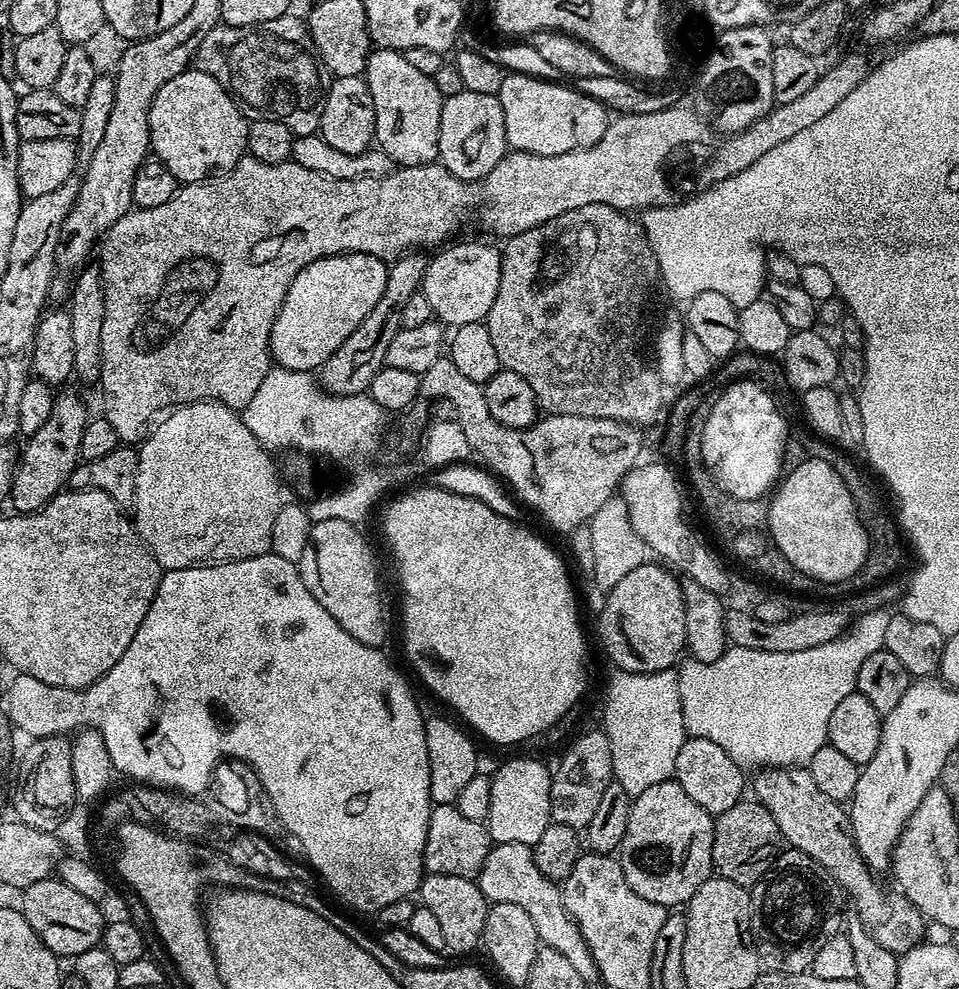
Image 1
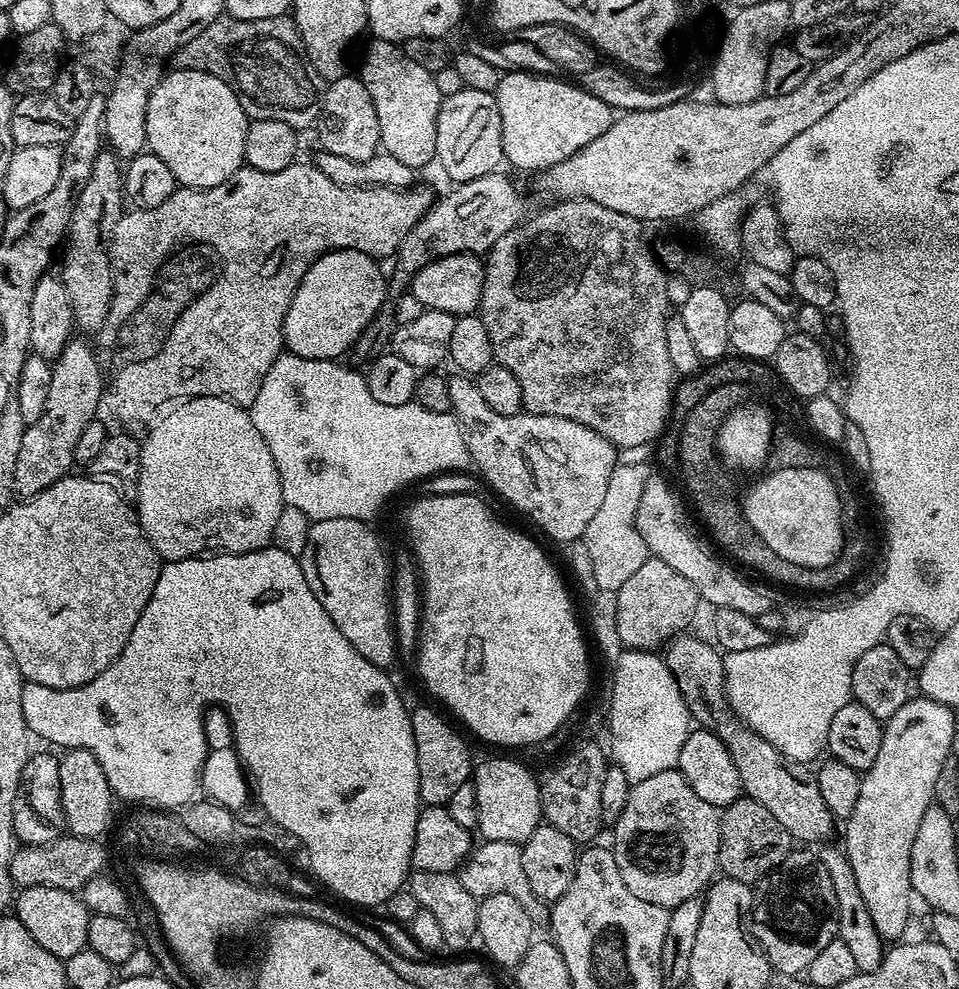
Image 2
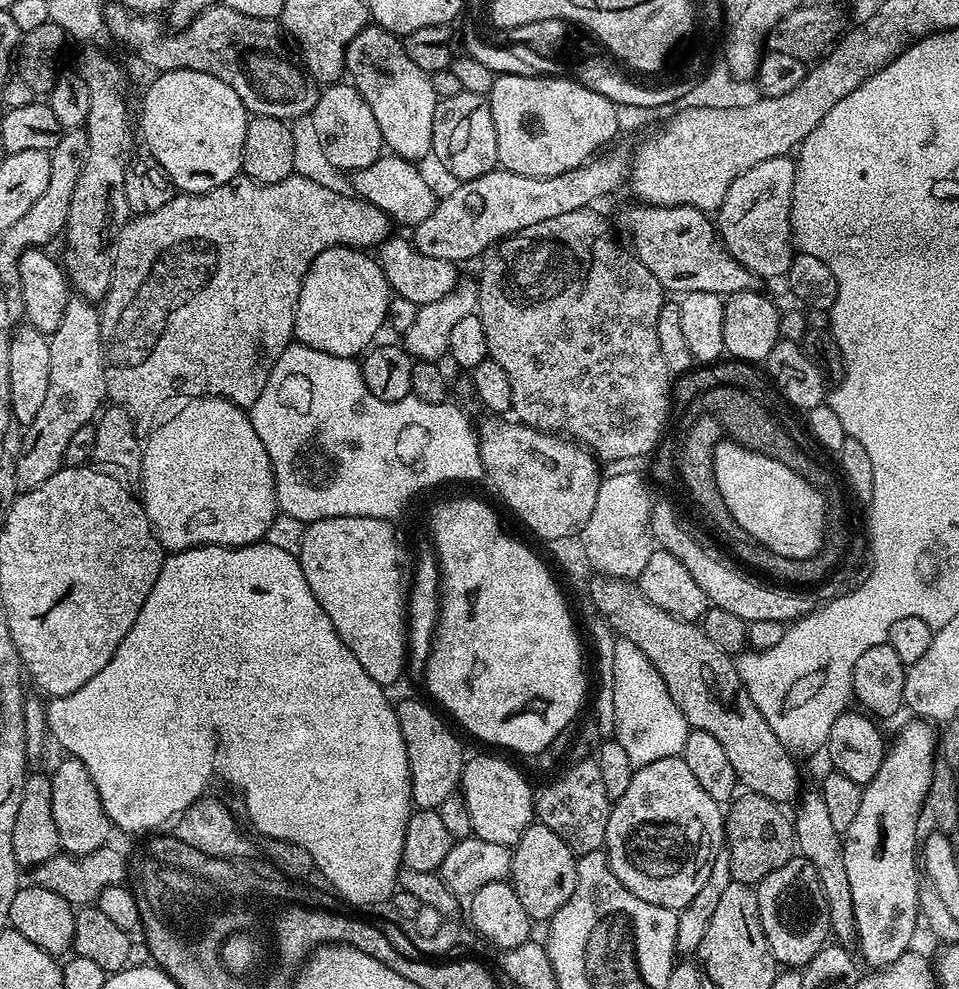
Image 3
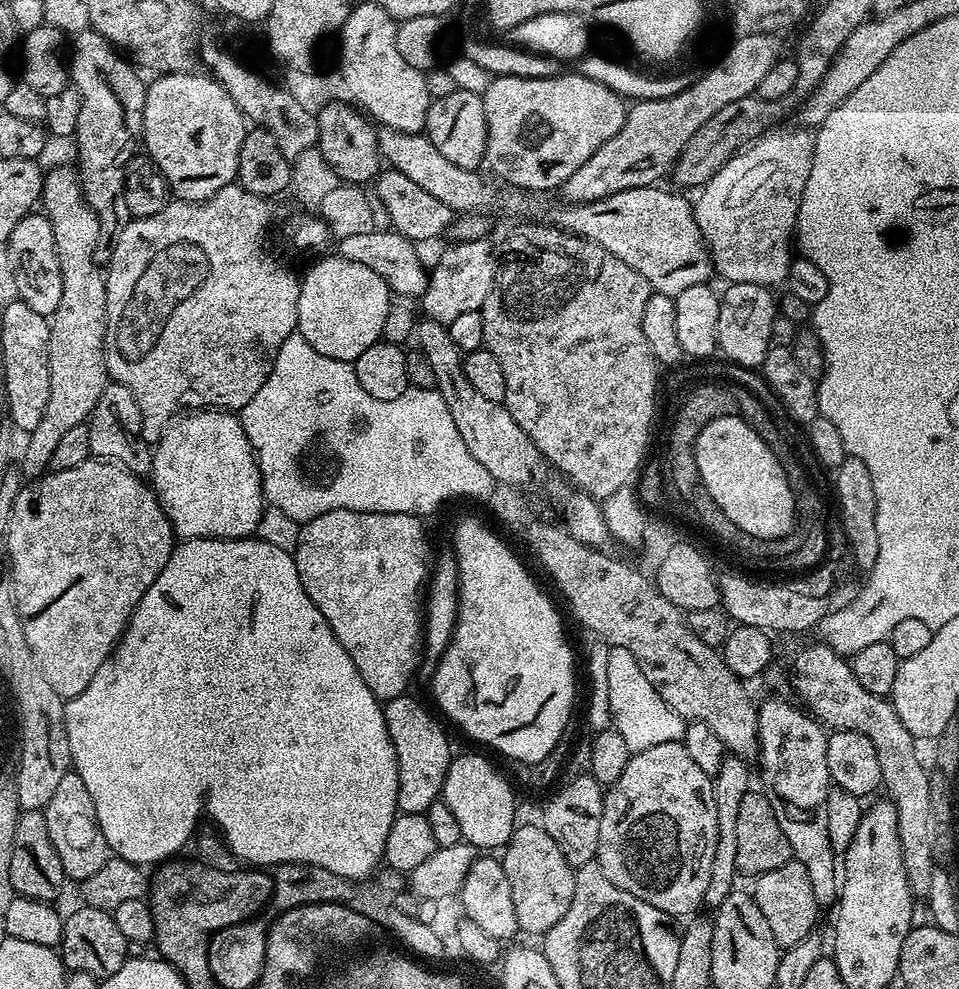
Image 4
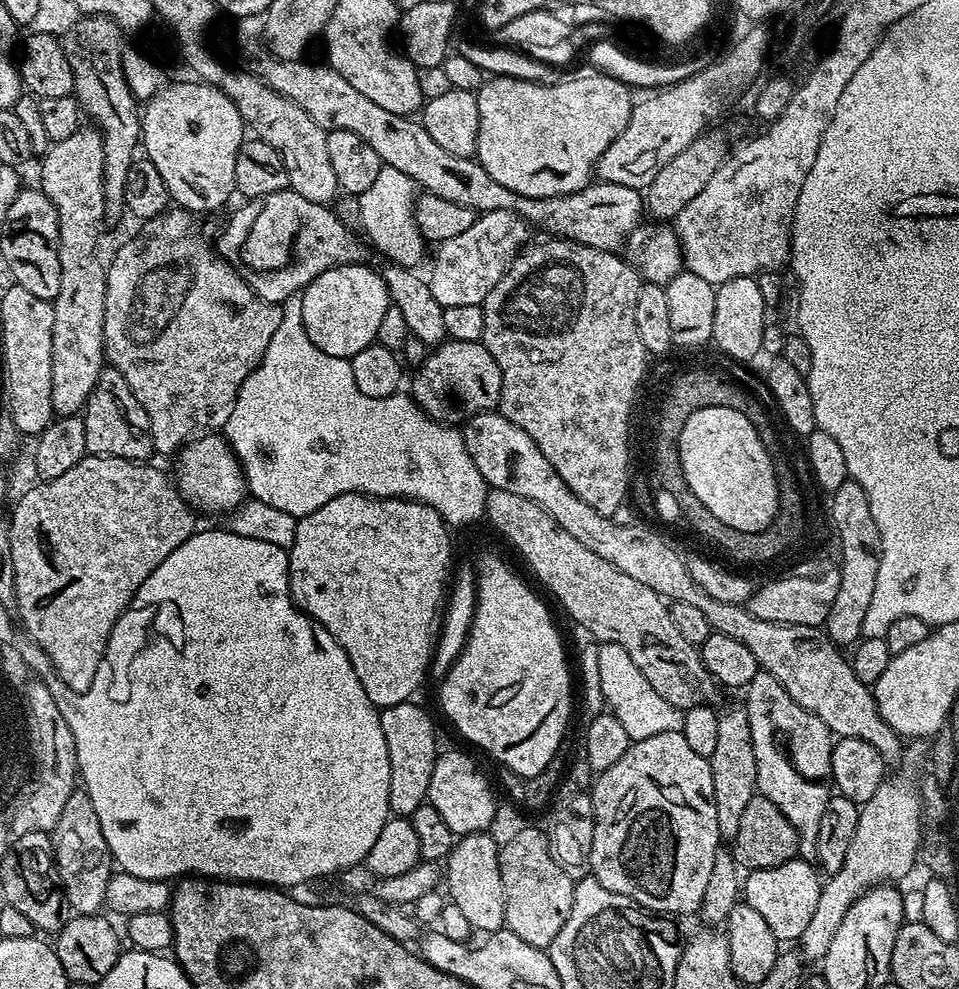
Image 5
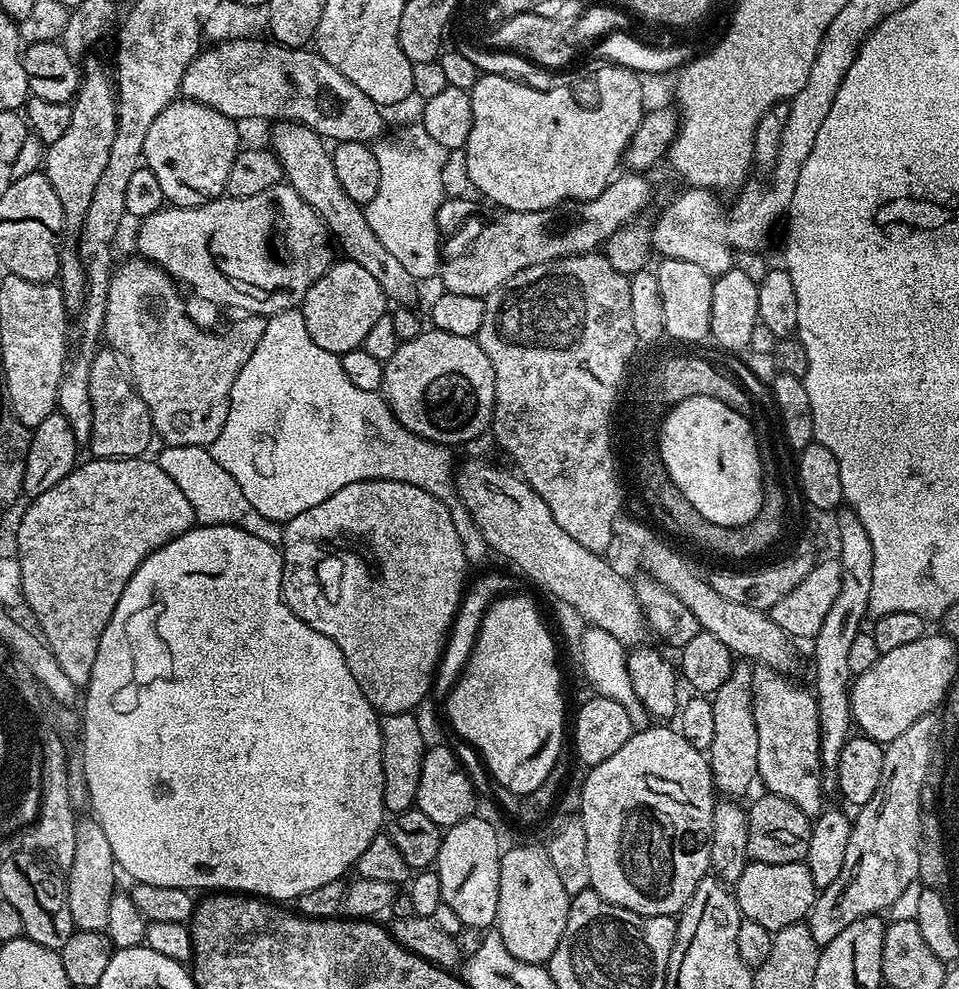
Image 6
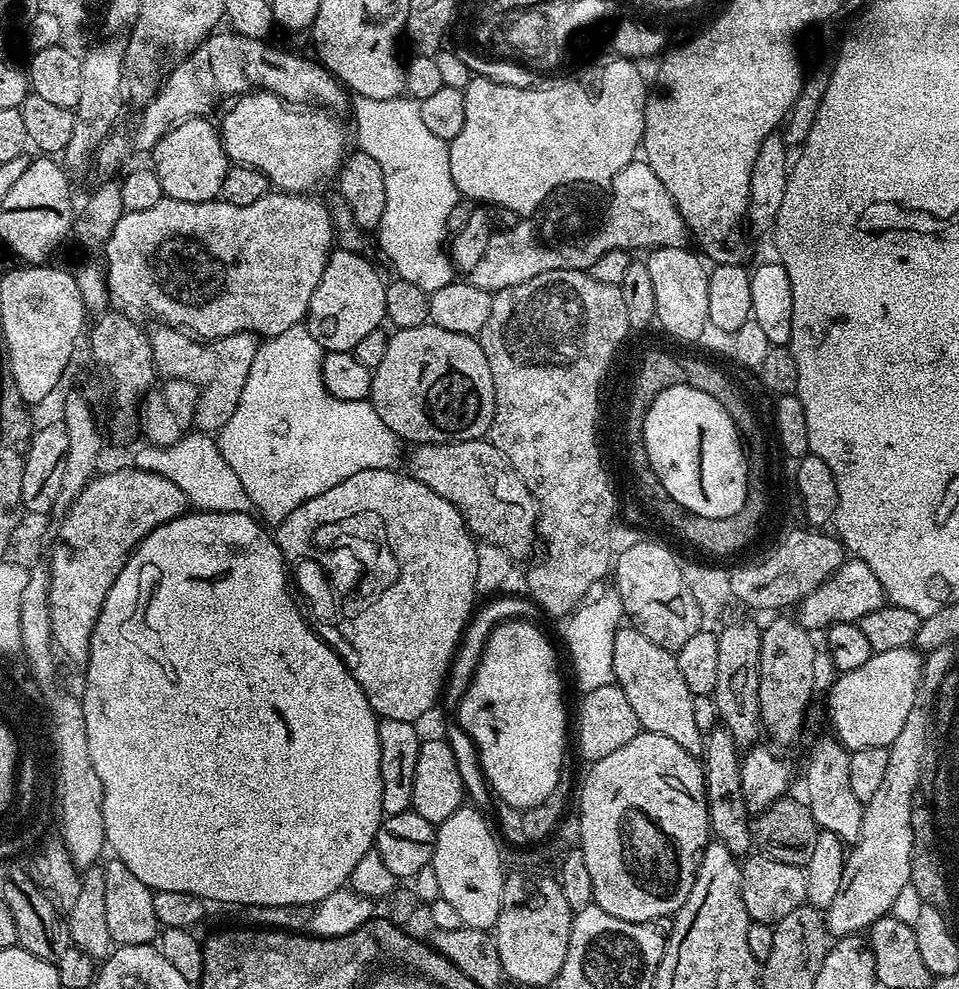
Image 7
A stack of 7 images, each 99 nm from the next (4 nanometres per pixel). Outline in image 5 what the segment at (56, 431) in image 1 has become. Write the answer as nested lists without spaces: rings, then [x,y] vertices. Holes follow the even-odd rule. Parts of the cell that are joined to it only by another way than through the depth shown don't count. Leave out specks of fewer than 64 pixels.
[[[82,126],[70,138],[52,144],[44,153],[40,164],[41,192],[54,202],[58,214],[58,262],[62,266],[62,286],[58,286],[56,299],[52,301],[54,310],[54,358],[50,372],[50,398],[56,416],[75,416],[83,409],[98,382],[98,374],[106,366],[104,354],[104,315],[106,314],[105,265],[100,265],[96,257],[96,247],[100,244],[100,224],[104,219],[104,139],[95,127]]]

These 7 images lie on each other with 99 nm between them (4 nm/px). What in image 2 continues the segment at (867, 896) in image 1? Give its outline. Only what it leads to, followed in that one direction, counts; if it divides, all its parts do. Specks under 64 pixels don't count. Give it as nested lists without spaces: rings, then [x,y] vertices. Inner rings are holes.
[[[722,717],[714,725],[714,731],[736,763],[743,795],[762,802],[762,806],[766,806],[766,810],[786,826],[793,841],[800,843],[801,840],[804,846],[823,845],[827,841],[824,839],[832,832],[834,817],[822,798],[822,790],[818,790],[815,771],[807,763],[783,756],[770,742],[730,718]]]

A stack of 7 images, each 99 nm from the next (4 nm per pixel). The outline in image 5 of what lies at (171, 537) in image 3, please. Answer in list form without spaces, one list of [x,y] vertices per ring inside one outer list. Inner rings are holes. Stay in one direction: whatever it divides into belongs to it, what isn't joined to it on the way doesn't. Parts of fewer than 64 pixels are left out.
[[[208,432],[190,440],[177,455],[176,485],[197,509],[233,511],[246,496],[244,472],[223,435]]]

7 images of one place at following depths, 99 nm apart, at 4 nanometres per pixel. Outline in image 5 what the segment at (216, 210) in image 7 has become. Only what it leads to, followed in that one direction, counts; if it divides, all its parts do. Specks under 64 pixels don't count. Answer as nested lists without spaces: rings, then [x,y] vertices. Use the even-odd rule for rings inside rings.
[[[291,190],[266,194],[251,202],[244,202],[225,222],[216,244],[214,240],[215,251],[229,264],[243,270],[244,280],[256,291],[257,296],[271,304],[283,305],[288,297],[303,293],[306,285],[314,282],[318,274],[343,264],[363,264],[369,259],[365,241],[359,235],[356,237],[332,210],[329,205],[310,202],[310,198],[302,198],[302,194]]]

